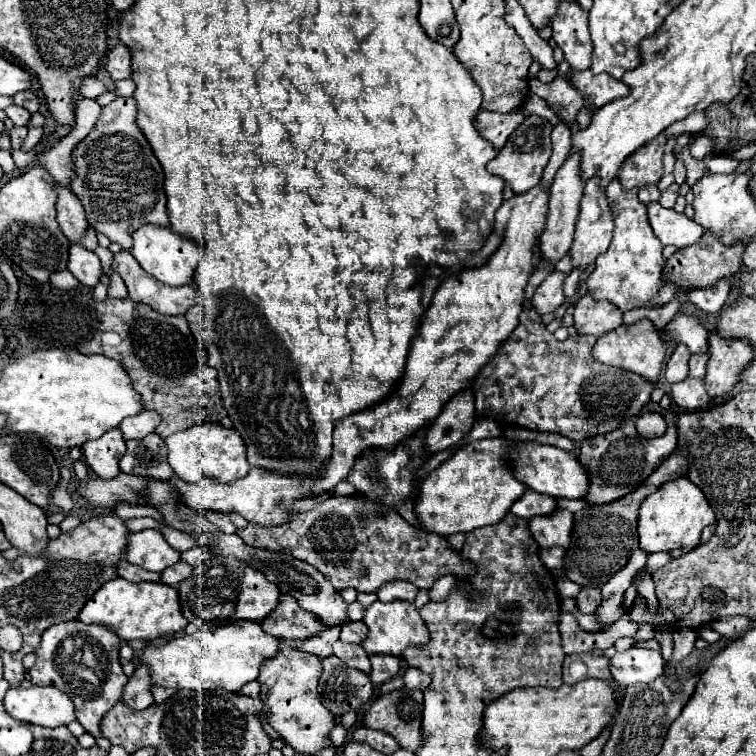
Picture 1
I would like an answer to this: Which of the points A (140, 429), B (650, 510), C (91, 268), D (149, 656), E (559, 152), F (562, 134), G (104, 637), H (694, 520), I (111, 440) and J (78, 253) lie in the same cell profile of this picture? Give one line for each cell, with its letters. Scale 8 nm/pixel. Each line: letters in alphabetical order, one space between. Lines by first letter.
A
B H
C J
D
E F
G
I

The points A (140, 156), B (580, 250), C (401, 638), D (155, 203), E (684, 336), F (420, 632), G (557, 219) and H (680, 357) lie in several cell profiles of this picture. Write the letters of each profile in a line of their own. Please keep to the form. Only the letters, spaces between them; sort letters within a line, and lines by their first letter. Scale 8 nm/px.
A D
B
C F
E
G
H

